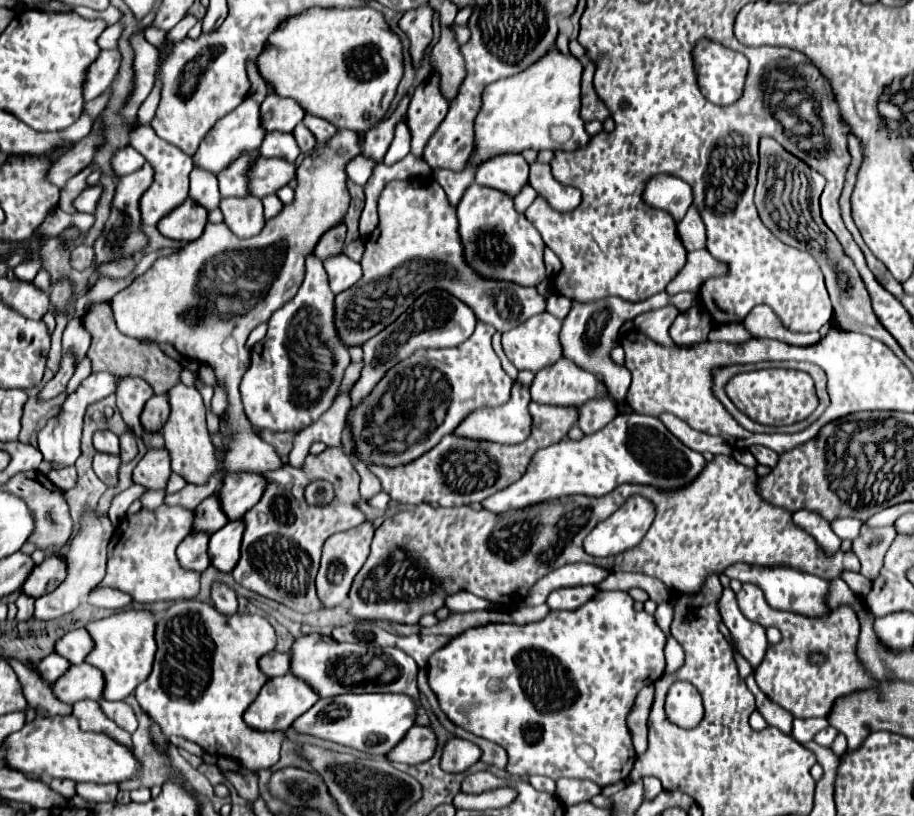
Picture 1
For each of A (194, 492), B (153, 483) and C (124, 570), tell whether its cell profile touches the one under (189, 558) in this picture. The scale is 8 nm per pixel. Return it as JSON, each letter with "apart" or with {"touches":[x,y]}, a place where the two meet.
{"A":"apart","B":"apart","C":{"touches":[178,558]}}

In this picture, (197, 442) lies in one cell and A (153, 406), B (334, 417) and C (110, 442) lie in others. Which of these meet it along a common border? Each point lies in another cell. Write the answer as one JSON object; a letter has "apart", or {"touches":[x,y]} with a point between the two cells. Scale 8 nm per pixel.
{"A":{"touches":[169,413]},"B":"apart","C":"apart"}

